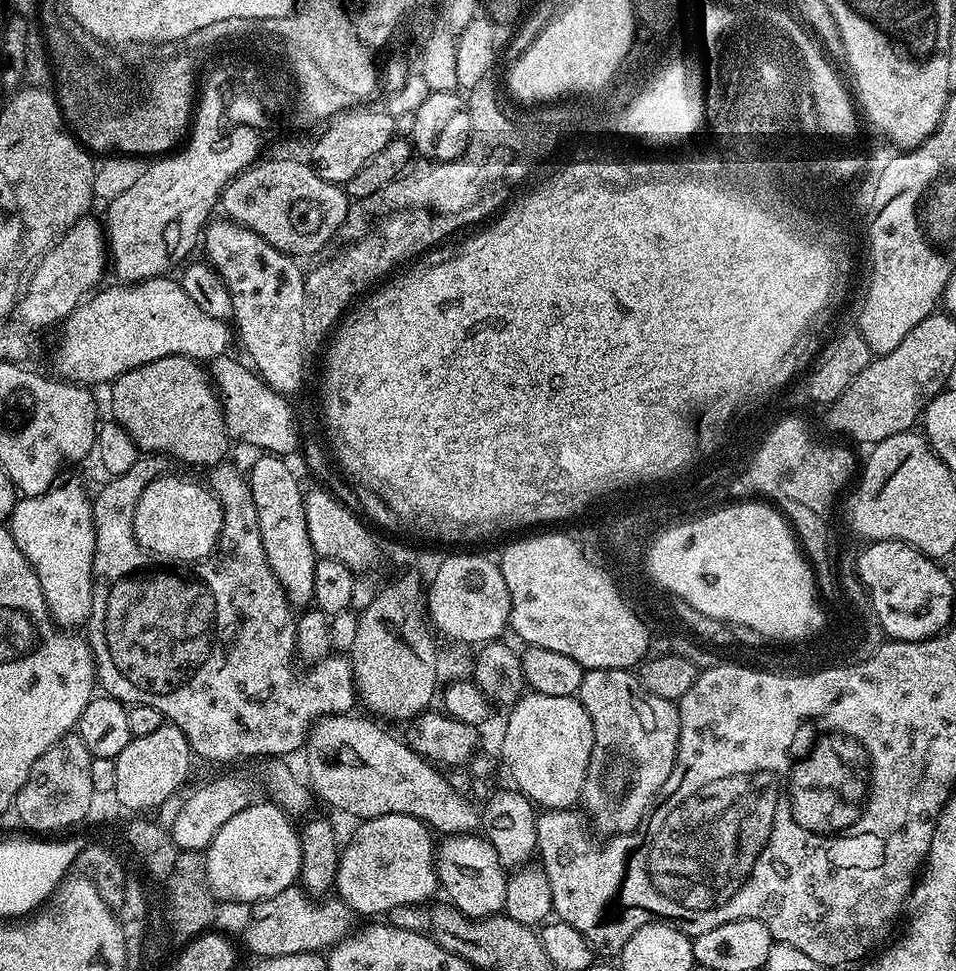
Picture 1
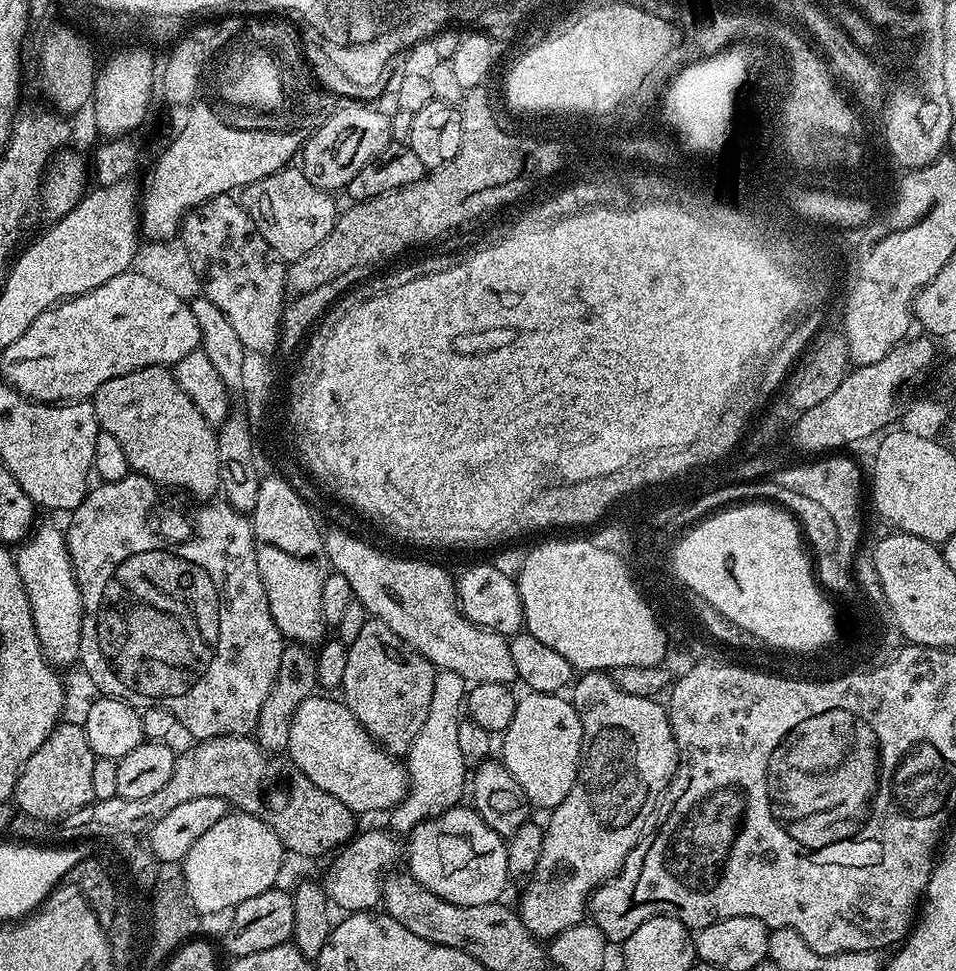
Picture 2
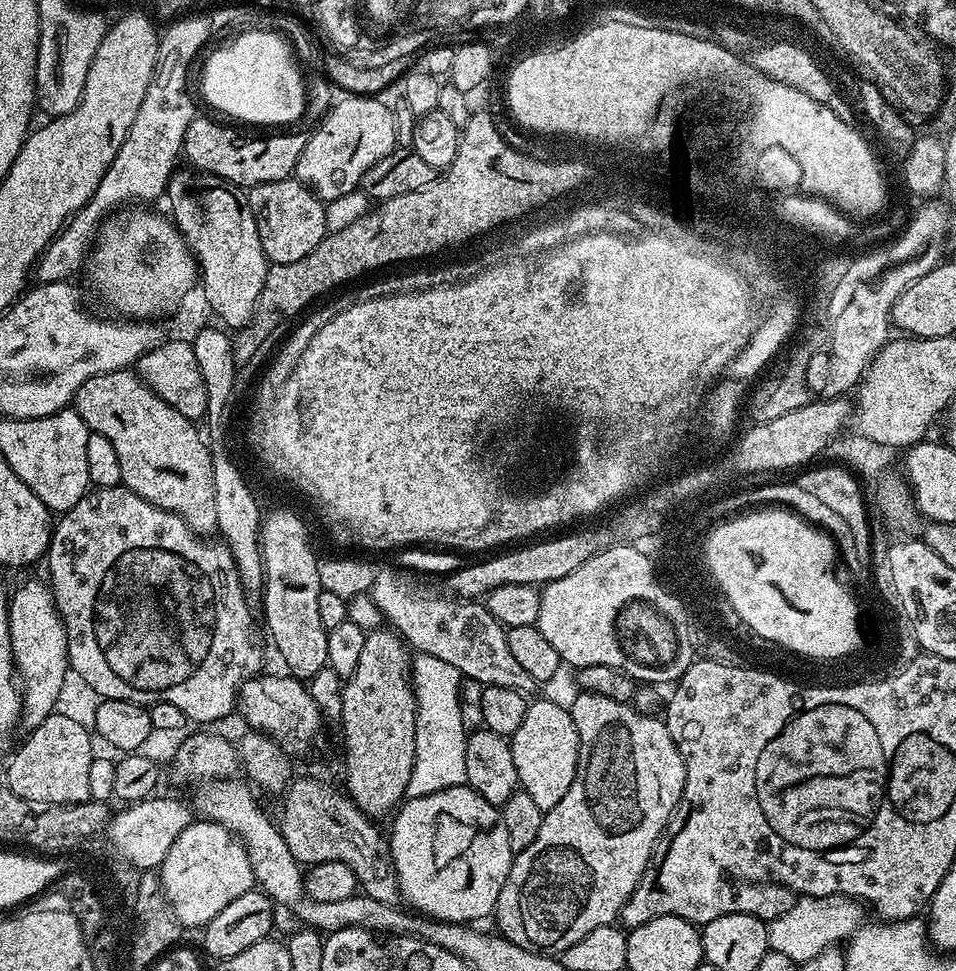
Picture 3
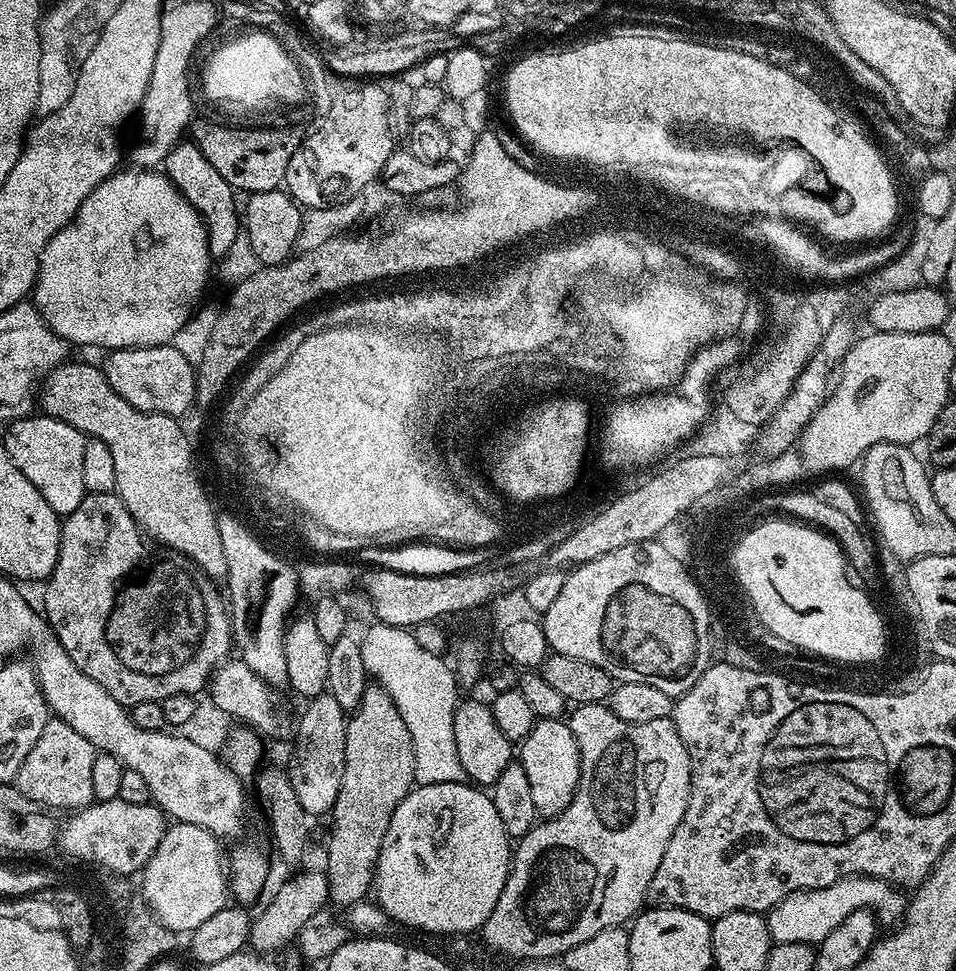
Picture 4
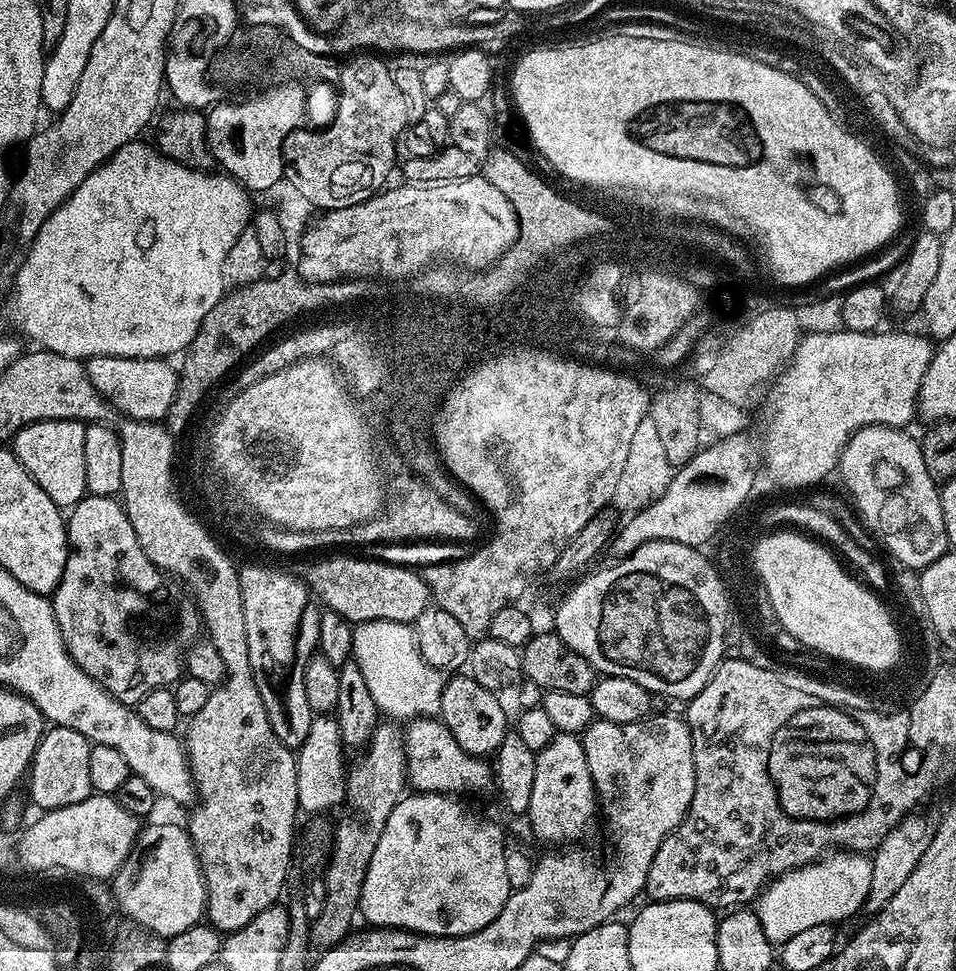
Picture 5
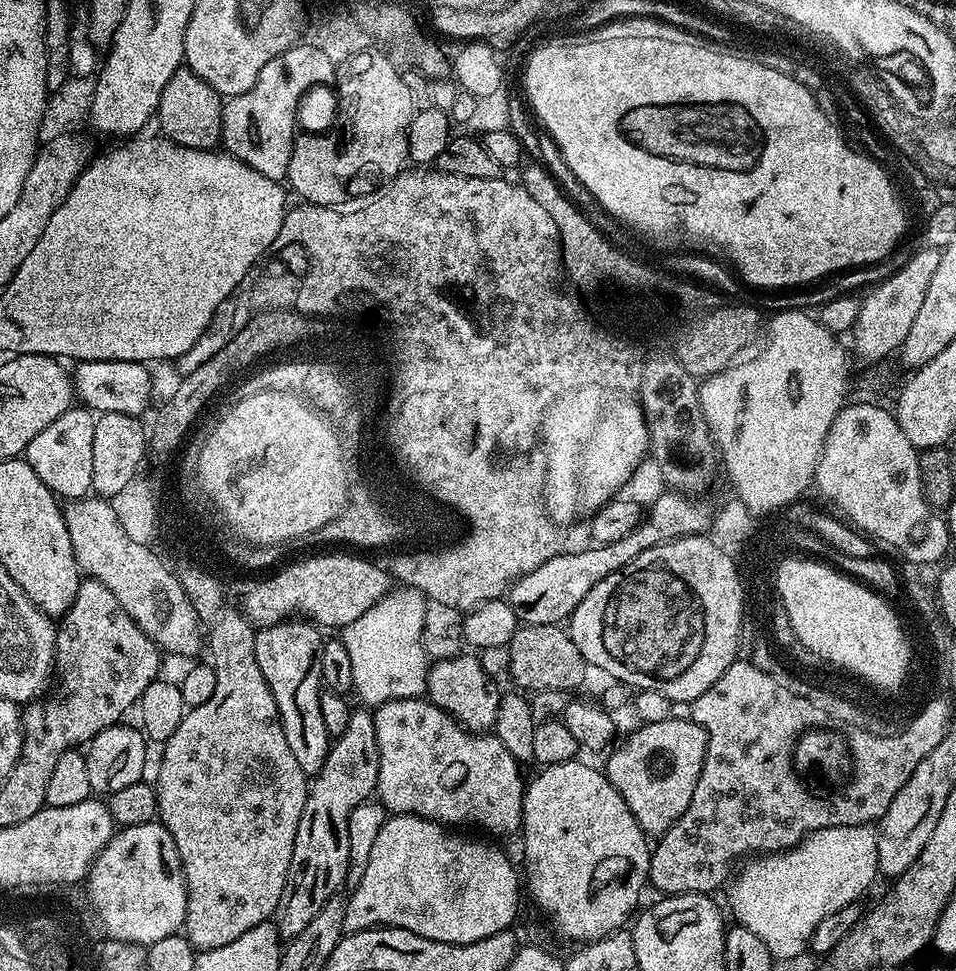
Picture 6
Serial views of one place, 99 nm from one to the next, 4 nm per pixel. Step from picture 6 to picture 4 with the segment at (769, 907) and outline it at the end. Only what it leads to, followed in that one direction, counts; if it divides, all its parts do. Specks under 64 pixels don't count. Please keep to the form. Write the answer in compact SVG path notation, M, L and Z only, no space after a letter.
M846 876L825 888L815 888L809 892L792 892L767 913L768 929L775 943L802 942L816 946L847 915L851 915L859 908L875 909L875 904L880 904L887 898L888 888L889 885L885 881L876 880L872 876Z

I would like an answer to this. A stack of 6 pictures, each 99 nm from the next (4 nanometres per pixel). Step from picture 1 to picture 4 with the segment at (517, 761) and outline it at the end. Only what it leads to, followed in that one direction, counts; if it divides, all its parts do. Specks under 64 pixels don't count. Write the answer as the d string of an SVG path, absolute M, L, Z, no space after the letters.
M560 718L537 719L525 740L519 741L518 763L526 770L530 795L541 817L557 816L570 806L580 777L580 751L567 722Z

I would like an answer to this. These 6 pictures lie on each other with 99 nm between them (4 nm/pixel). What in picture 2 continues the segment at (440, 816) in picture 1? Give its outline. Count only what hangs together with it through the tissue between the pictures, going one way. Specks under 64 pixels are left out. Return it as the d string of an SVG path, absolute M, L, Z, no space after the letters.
M313 694L298 706L290 726L287 759L302 770L314 786L326 790L326 794L334 794L334 798L354 814L387 813L406 798L407 767L373 740L343 699L331 700L328 696L331 695Z

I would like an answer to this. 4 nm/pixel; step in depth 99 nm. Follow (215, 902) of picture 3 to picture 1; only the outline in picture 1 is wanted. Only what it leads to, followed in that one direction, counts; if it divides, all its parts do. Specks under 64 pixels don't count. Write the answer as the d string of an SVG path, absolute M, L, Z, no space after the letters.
M253 802L246 810L234 814L218 834L208 843L204 858L204 876L208 880L208 889L217 901L229 900L232 904L245 904L251 906L257 900L265 900L274 894L282 894L282 890L293 887L300 878L300 863L302 862L302 846L300 834L293 817L289 816L278 805L265 802Z

